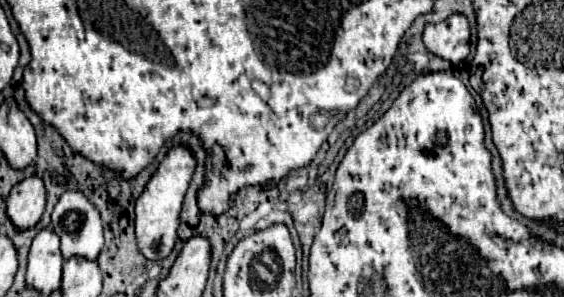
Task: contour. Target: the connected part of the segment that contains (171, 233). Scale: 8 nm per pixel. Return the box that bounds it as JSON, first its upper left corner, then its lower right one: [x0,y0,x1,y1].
[135,146,195,260]

